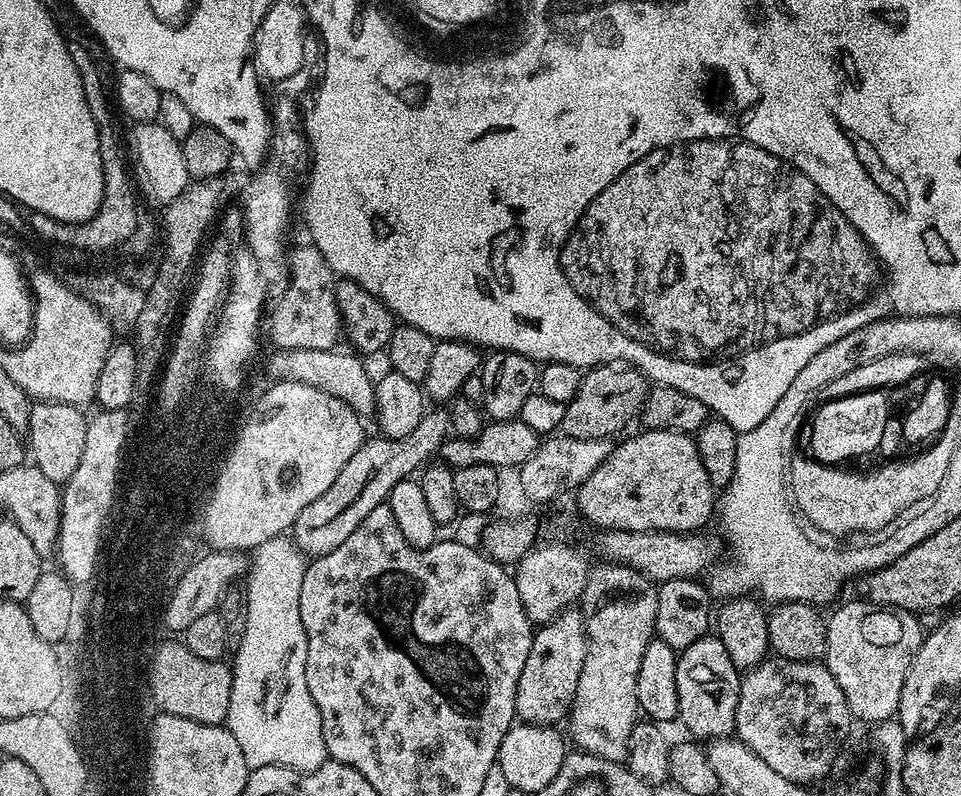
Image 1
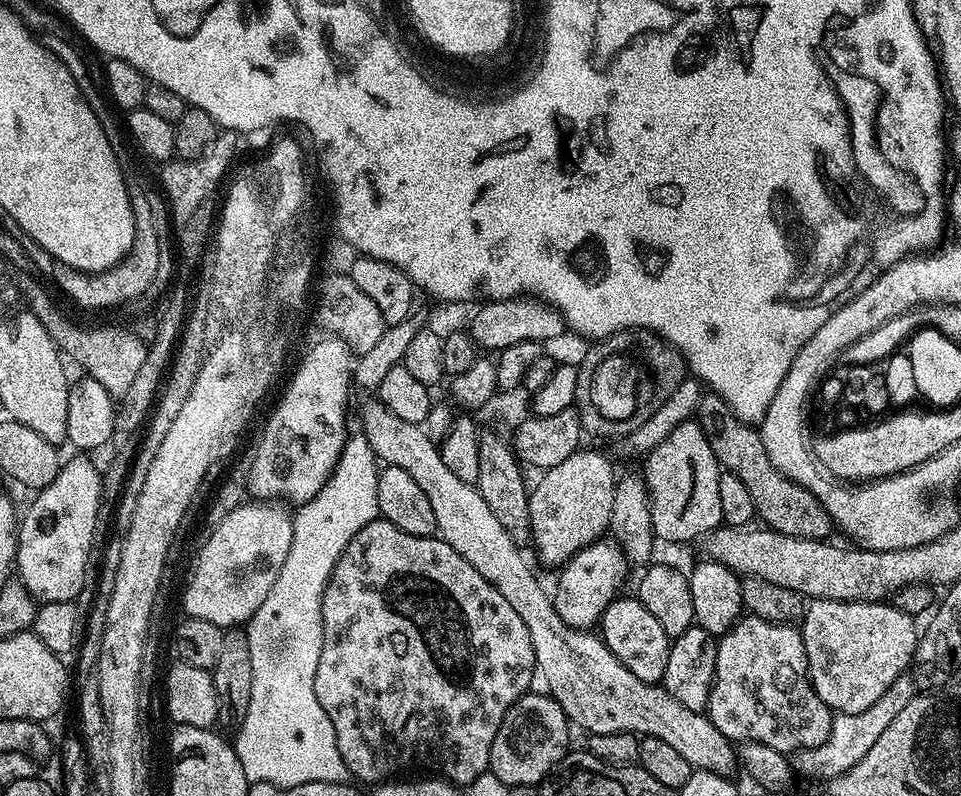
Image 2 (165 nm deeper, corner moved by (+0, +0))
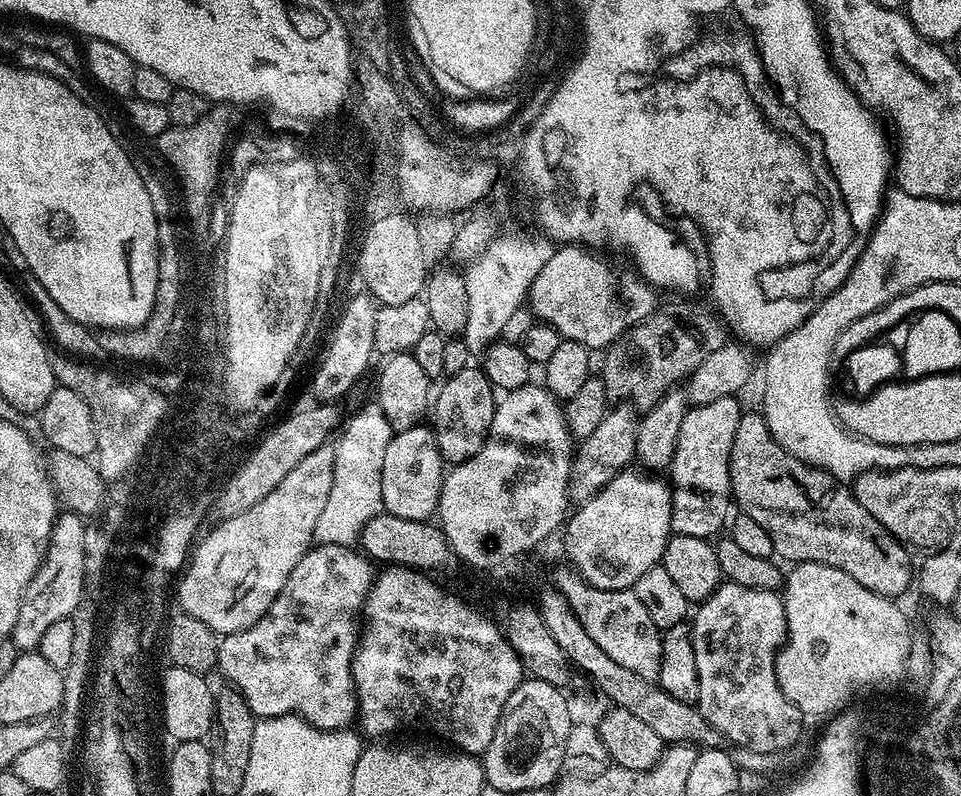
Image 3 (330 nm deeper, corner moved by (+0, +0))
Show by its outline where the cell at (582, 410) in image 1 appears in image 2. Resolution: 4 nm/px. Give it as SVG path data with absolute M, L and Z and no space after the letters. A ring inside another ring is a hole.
M628 329L616 332L604 340L595 341L588 346L589 350L579 362L577 368L578 383L575 391L574 405L579 414L580 427L588 435L600 438L619 438L637 429L646 422L658 407L665 404L670 394L686 378L687 365L684 357L671 344L666 343L655 332L648 329Z

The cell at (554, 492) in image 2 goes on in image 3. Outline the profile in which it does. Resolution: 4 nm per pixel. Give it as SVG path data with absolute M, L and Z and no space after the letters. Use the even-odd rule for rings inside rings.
M620 402L609 407L602 422L598 422L598 430L594 430L594 434L579 441L572 457L572 477L568 483L573 501L589 500L598 489L606 486L606 482L610 482L610 478L614 478L633 463L636 455L637 423L638 412L636 408L628 402Z

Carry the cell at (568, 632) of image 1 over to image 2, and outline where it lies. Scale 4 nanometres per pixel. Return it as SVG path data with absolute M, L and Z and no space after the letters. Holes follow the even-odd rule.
M608 538L598 539L575 552L567 564L559 569L560 577L556 580L554 603L558 618L572 628L595 629L604 617L606 606L610 606L610 602L621 595L624 572L629 568L620 545Z

